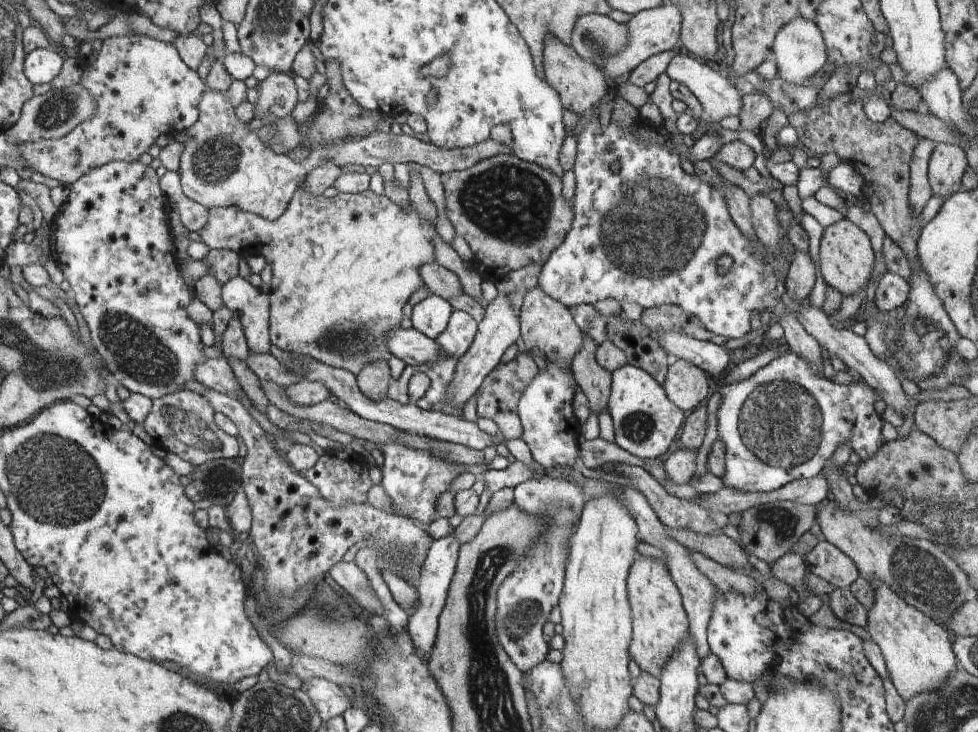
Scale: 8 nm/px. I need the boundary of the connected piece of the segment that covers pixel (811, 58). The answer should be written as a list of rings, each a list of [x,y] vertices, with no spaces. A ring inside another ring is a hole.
[[[801,17],[790,21],[776,37],[773,59],[777,64],[777,77],[784,83],[806,86],[805,83],[818,75],[818,72],[827,64],[827,47],[815,22]]]

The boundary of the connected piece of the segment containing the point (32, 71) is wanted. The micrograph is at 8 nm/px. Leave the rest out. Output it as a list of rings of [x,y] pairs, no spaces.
[[[52,48],[34,50],[26,58],[25,74],[33,85],[52,83],[60,73],[64,58]]]

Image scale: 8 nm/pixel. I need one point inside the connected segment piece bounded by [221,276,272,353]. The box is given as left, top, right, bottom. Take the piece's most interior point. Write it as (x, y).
(252, 304)

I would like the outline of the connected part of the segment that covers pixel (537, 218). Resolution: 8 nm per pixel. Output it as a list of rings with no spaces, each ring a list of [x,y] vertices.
[[[499,153],[497,156],[480,160],[464,171],[443,174],[442,183],[448,219],[474,253],[474,270],[483,281],[495,284],[507,278],[511,272],[539,261],[542,256],[550,257],[565,241],[574,222],[574,206],[572,202],[569,206],[564,200],[560,176],[545,170],[544,167],[517,158],[515,154]]]

